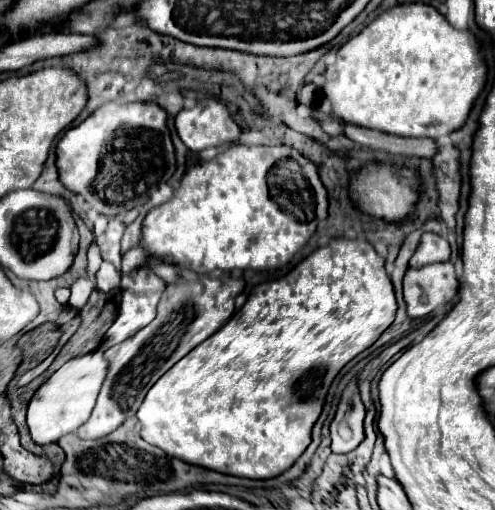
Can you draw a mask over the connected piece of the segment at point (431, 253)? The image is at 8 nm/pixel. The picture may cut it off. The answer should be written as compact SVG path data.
M425 233L417 251L415 251L415 255L411 257L409 265L413 269L421 269L421 267L431 265L431 263L449 261L449 255L451 255L451 249L449 249L447 239L435 235L435 233Z

